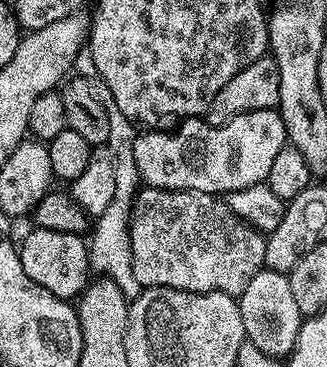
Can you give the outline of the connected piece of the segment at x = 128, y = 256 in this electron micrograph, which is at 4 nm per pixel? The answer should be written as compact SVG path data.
M89 47L83 48L78 53L73 66L74 72L93 83L94 93L100 100L109 118L109 139L106 149L114 159L114 175L116 176L116 190L113 191L112 202L99 217L95 219L88 244L88 266L97 275L109 278L129 301L134 300L142 293L143 286L133 272L132 241L131 241L131 215L134 210L135 197L141 188L141 179L137 171L137 163L134 162L133 143L136 142L139 131L132 118L121 111L110 94L109 87L103 81L98 80L99 72L93 61L92 51Z

